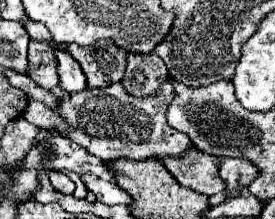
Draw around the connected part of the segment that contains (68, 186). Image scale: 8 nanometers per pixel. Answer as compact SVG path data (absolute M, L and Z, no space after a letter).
M51 171L51 173L49 173L49 179L51 179L51 185L53 185L57 191L61 191L61 193L65 193L65 195L73 195L75 183L73 183L65 173Z

